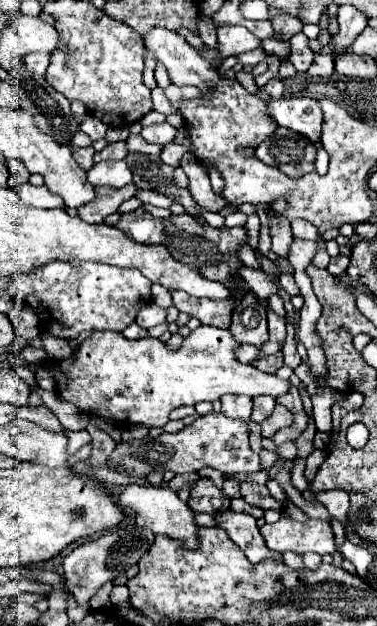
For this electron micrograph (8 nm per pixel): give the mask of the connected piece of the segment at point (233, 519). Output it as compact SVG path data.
M224 511L224 513L216 513L216 521L218 527L222 527L230 539L246 553L246 557L250 559L250 563L260 563L264 559L274 559L274 561L284 561L280 553L272 553L266 545L264 539L258 531L256 519L252 515L246 513L236 513L236 511Z

